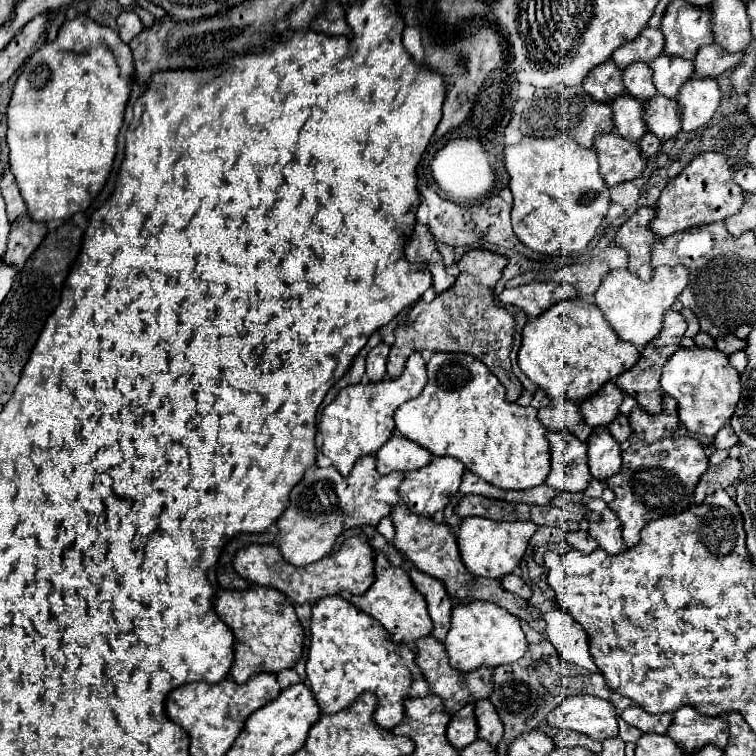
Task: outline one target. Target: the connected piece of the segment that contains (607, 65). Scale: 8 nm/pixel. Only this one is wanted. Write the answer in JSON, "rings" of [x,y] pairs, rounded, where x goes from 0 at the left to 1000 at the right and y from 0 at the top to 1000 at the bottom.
{"rings":[[[806,78],[798,86],[787,89],[782,99],[771,107],[774,123],[779,123],[787,134],[795,136],[811,136],[813,128],[821,128],[829,123],[824,107],[821,107],[821,91]]]}

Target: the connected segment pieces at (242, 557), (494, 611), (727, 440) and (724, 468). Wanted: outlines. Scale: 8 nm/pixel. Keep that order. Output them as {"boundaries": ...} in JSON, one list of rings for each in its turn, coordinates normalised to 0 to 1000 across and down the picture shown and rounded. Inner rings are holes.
{"boundaries":[[[[485,694],[485,697],[480,697],[480,705],[483,708],[467,708],[462,713],[456,713],[448,721],[448,726],[440,726],[435,734],[430,734],[419,745],[411,745],[403,750],[390,750],[390,747],[380,745],[364,721],[329,721],[327,726],[313,729],[308,750],[321,766],[369,779],[388,798],[417,798],[419,792],[427,792],[433,787],[448,787],[451,782],[462,782],[467,787],[480,787],[496,769],[496,763],[493,763],[493,750],[496,750],[493,726],[509,731],[520,747],[530,747],[536,742],[536,734],[530,729],[525,729],[507,708],[501,708],[501,702],[496,697]]],[[[623,795],[623,798],[610,798],[599,806],[597,832],[589,845],[589,858],[594,864],[597,882],[607,888],[626,888],[636,880],[657,882],[684,874],[697,861],[697,845],[689,821],[681,813],[647,795]]],[[[959,562],[948,575],[946,575],[946,591],[948,594],[964,594],[970,589],[978,586],[978,578],[972,575],[972,570],[967,567],[967,562]]],[[[962,604],[956,612],[951,612],[946,618],[938,618],[933,623],[930,634],[925,634],[925,639],[922,639],[919,663],[930,665],[933,657],[938,657],[940,652],[970,642],[978,634],[978,626],[980,626],[980,612],[967,604]]]]}

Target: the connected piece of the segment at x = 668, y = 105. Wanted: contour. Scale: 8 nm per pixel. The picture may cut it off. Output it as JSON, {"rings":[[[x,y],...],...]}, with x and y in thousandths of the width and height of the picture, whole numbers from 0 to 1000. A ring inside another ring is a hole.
{"rings":[[[866,126],[866,131],[851,136],[851,157],[861,176],[866,176],[874,187],[893,181],[901,173],[898,142],[893,131],[882,131],[877,126]]]}

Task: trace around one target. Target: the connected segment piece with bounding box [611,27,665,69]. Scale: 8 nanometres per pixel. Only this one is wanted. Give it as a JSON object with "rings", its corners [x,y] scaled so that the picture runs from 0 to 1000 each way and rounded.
{"rings":[[[853,36],[840,57],[819,62],[808,75],[821,91],[827,91],[829,86],[843,83],[843,81],[861,83],[861,78],[866,78],[877,70],[877,57],[880,57],[880,52],[872,38]]]}

